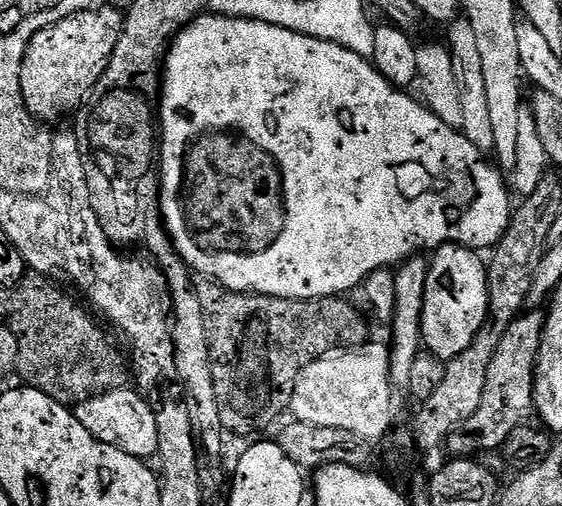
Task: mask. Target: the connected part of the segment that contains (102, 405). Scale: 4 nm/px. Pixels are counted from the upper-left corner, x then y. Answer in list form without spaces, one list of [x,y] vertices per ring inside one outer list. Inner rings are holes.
[[[124,386],[94,396],[91,400],[84,400],[74,405],[75,417],[93,434],[95,439],[105,442],[109,446],[117,446],[117,450],[125,450],[125,454],[140,458],[154,457],[159,451],[157,446],[157,418],[156,409],[150,408],[138,391],[130,392],[130,387]]]

